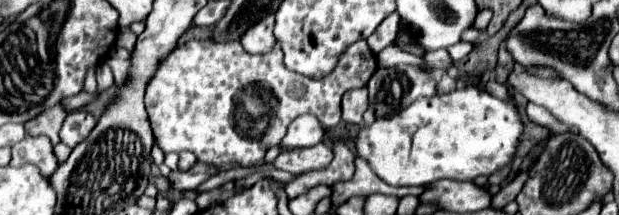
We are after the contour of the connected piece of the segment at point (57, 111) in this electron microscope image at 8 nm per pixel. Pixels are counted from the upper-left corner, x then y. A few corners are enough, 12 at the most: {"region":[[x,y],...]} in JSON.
{"region":[[56,105],[24,123],[28,135],[48,135],[56,145],[68,111]]}

